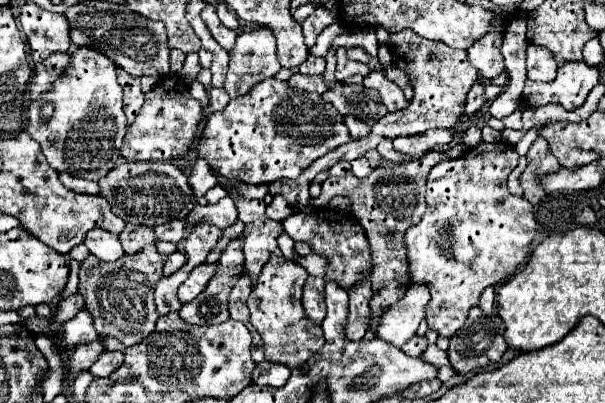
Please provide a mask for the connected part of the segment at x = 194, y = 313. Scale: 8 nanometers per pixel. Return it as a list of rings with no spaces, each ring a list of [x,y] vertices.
[[[242,235],[230,241],[222,251],[216,263],[218,269],[208,287],[194,301],[182,305],[180,317],[184,317],[184,321],[192,325],[216,325],[230,319],[228,297],[232,285],[240,279],[240,273],[244,273],[244,253],[240,253],[240,245]]]

